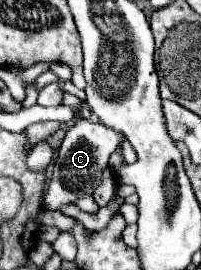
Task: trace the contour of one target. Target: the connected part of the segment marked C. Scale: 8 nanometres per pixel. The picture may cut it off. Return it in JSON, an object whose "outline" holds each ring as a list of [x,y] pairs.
{"outline":[[[78,119],[76,125],[68,129],[60,145],[60,155],[54,161],[52,179],[48,181],[48,187],[44,191],[44,209],[56,211],[64,203],[74,203],[78,195],[90,195],[100,181],[100,173],[104,171],[104,167],[108,167],[110,155],[122,145],[122,141],[124,135],[120,135],[120,131],[110,129],[102,123]]]}

